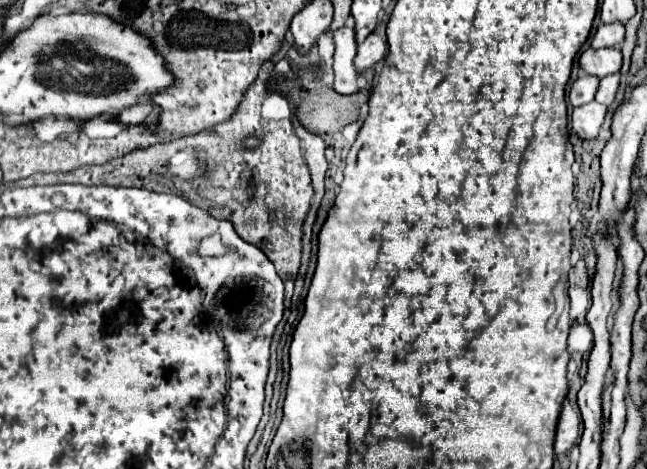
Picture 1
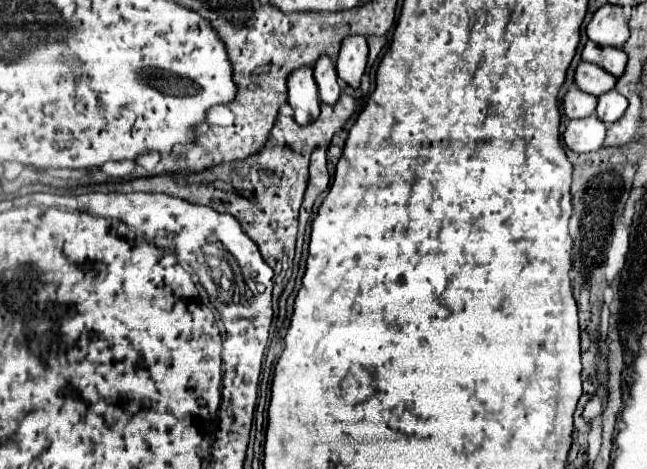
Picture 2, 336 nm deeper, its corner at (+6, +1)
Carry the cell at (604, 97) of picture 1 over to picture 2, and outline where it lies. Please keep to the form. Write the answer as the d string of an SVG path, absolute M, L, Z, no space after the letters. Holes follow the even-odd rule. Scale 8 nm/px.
M608 90L608 94L602 94L598 98L598 106L596 106L596 116L606 122L606 124L612 124L616 122L624 110L628 106L628 100L618 92L618 90Z

